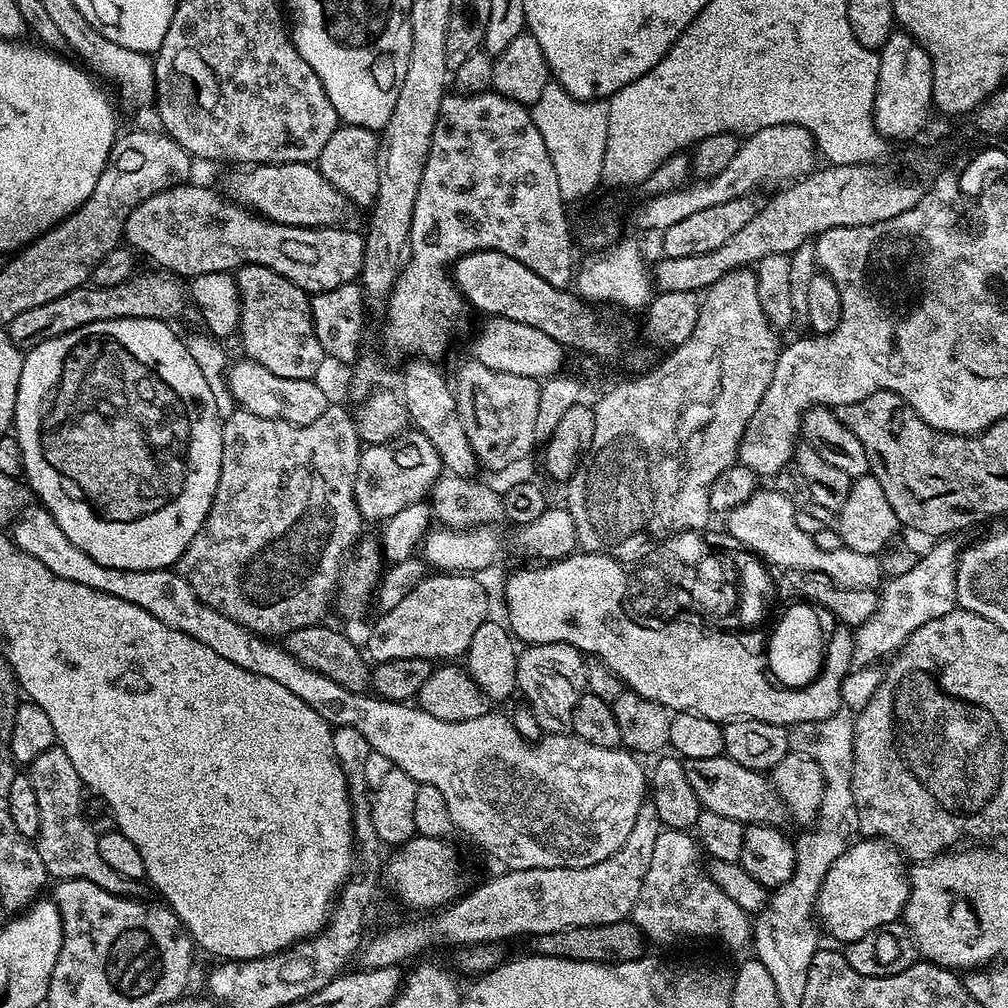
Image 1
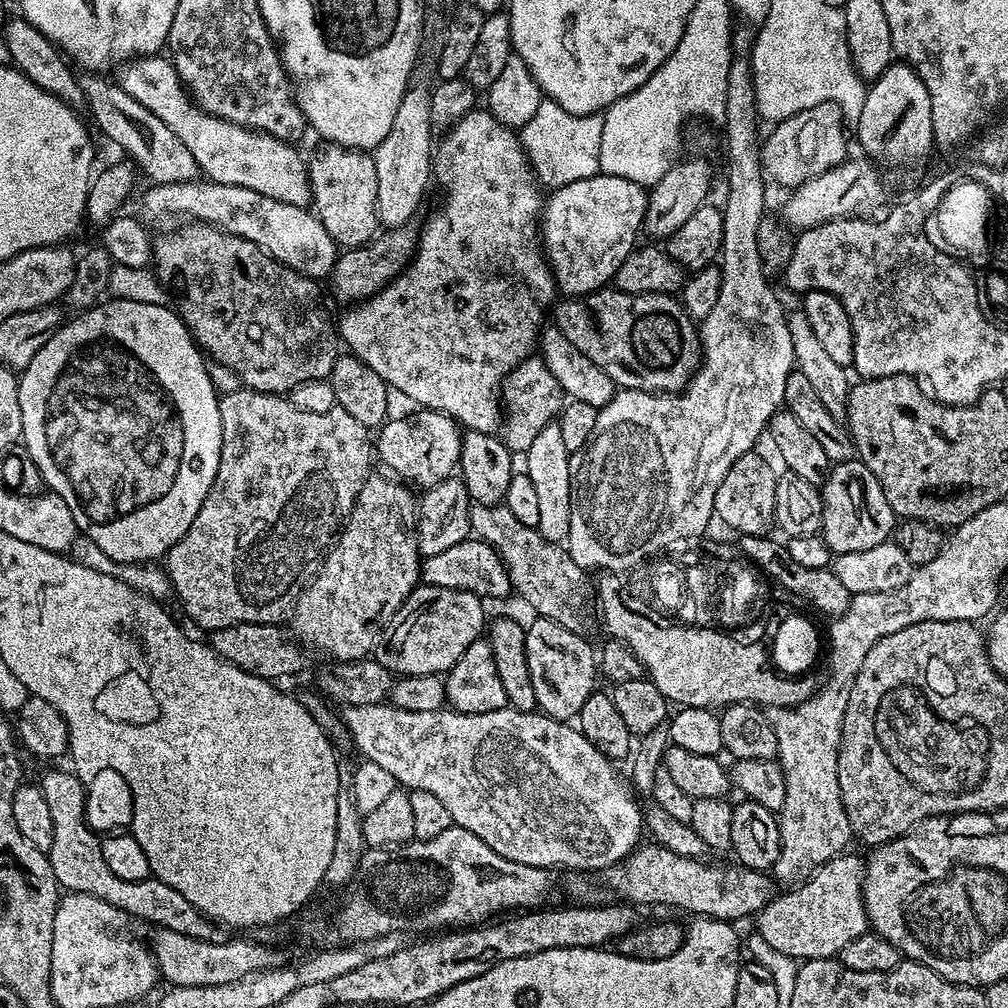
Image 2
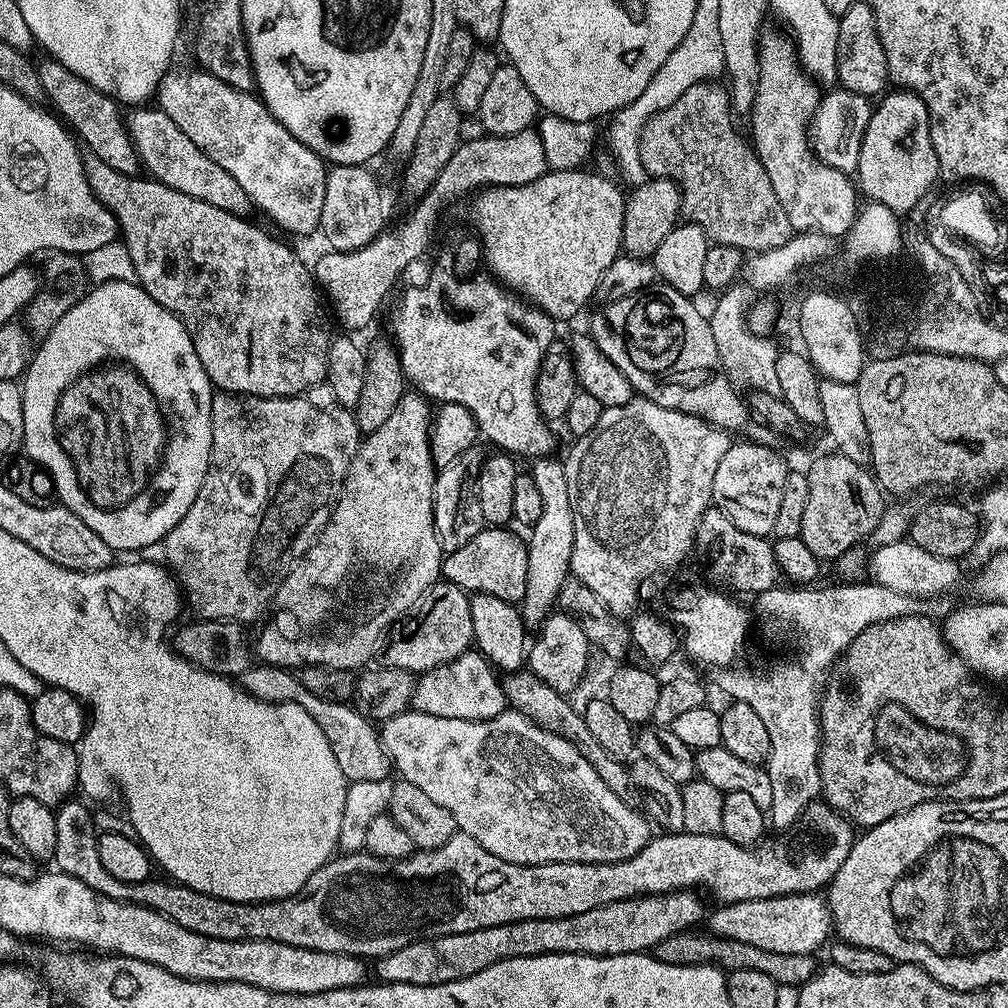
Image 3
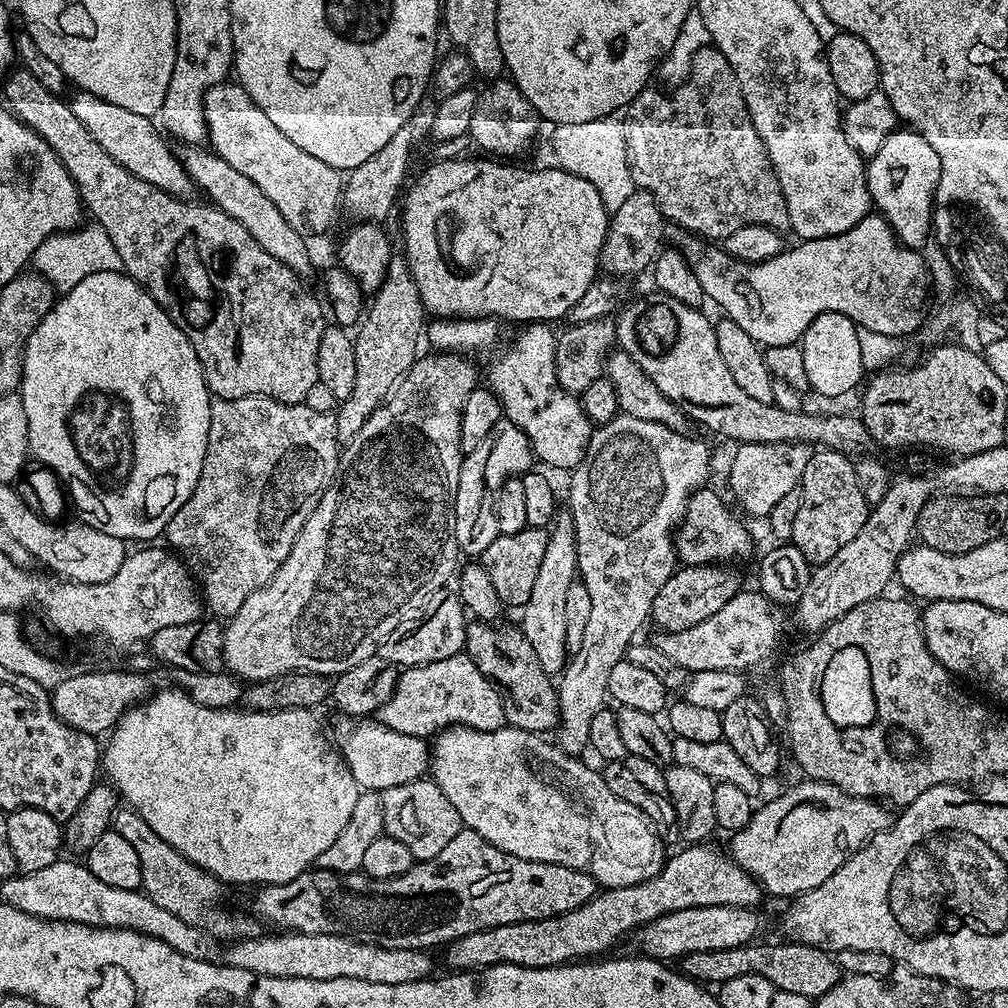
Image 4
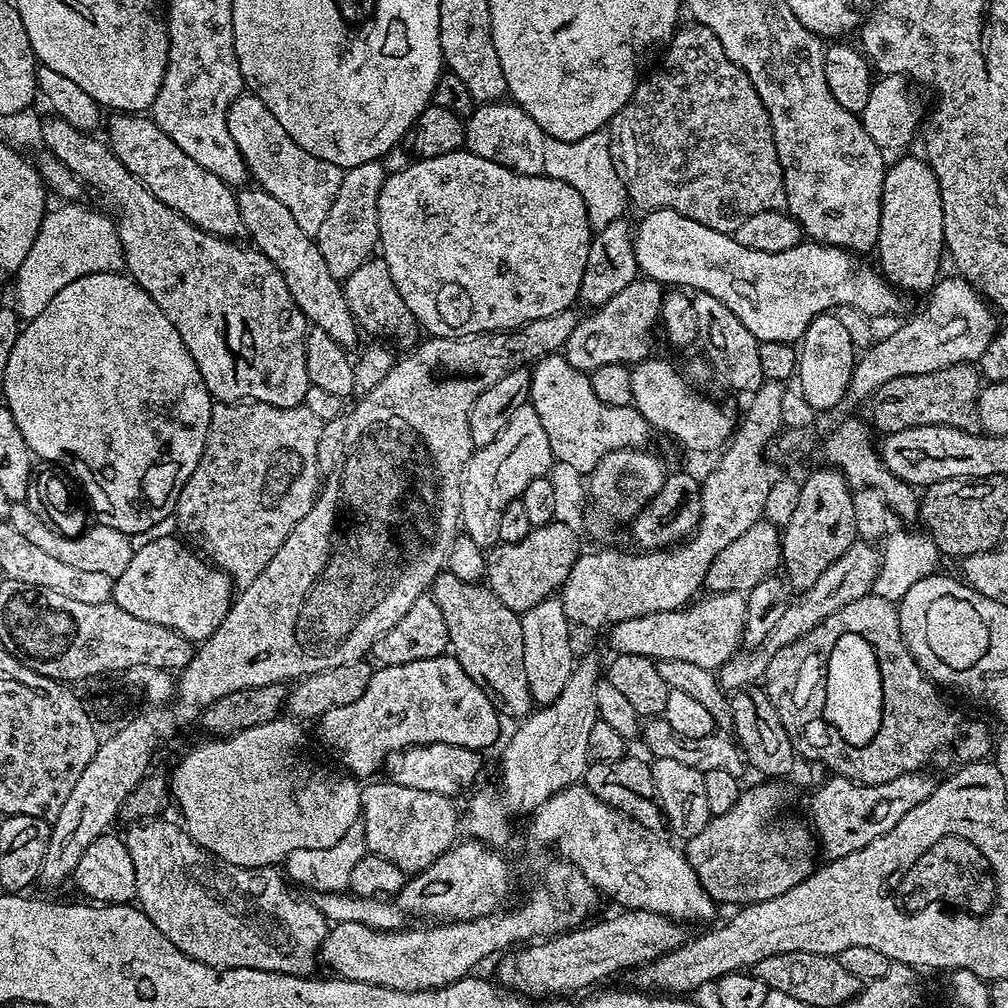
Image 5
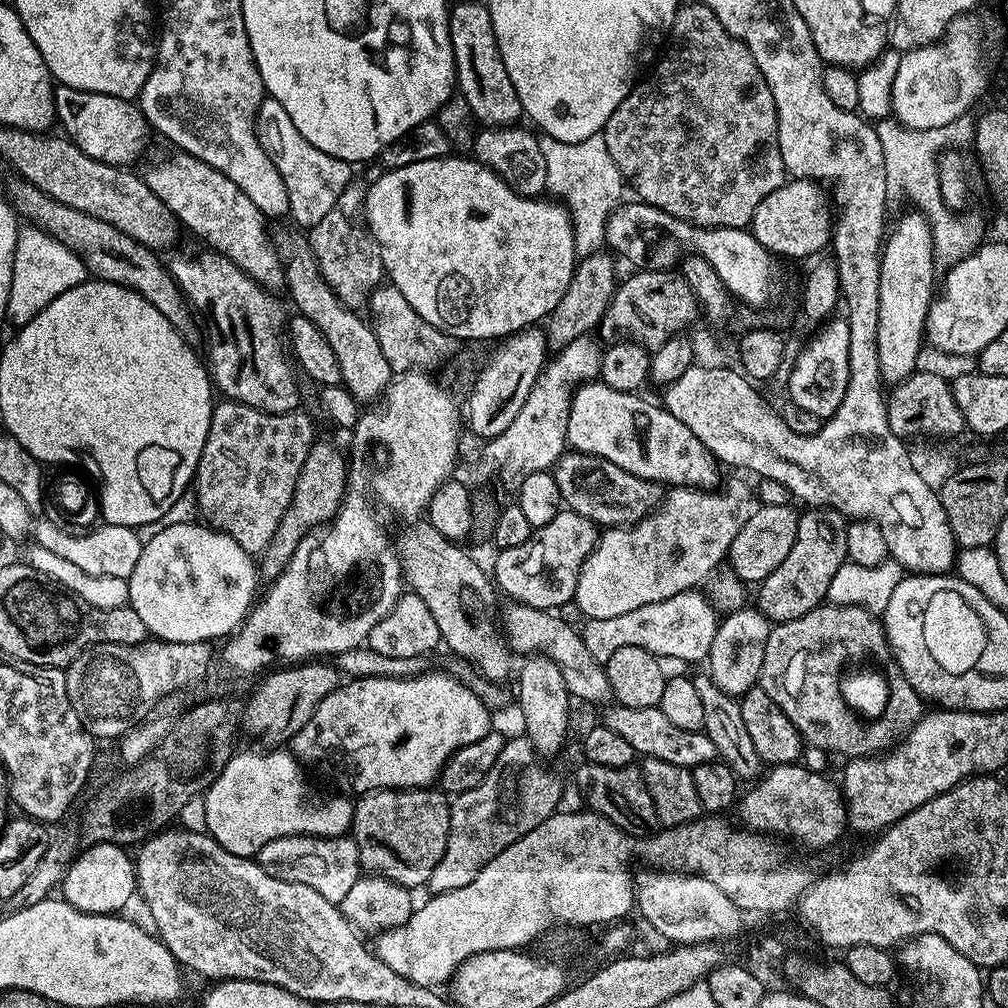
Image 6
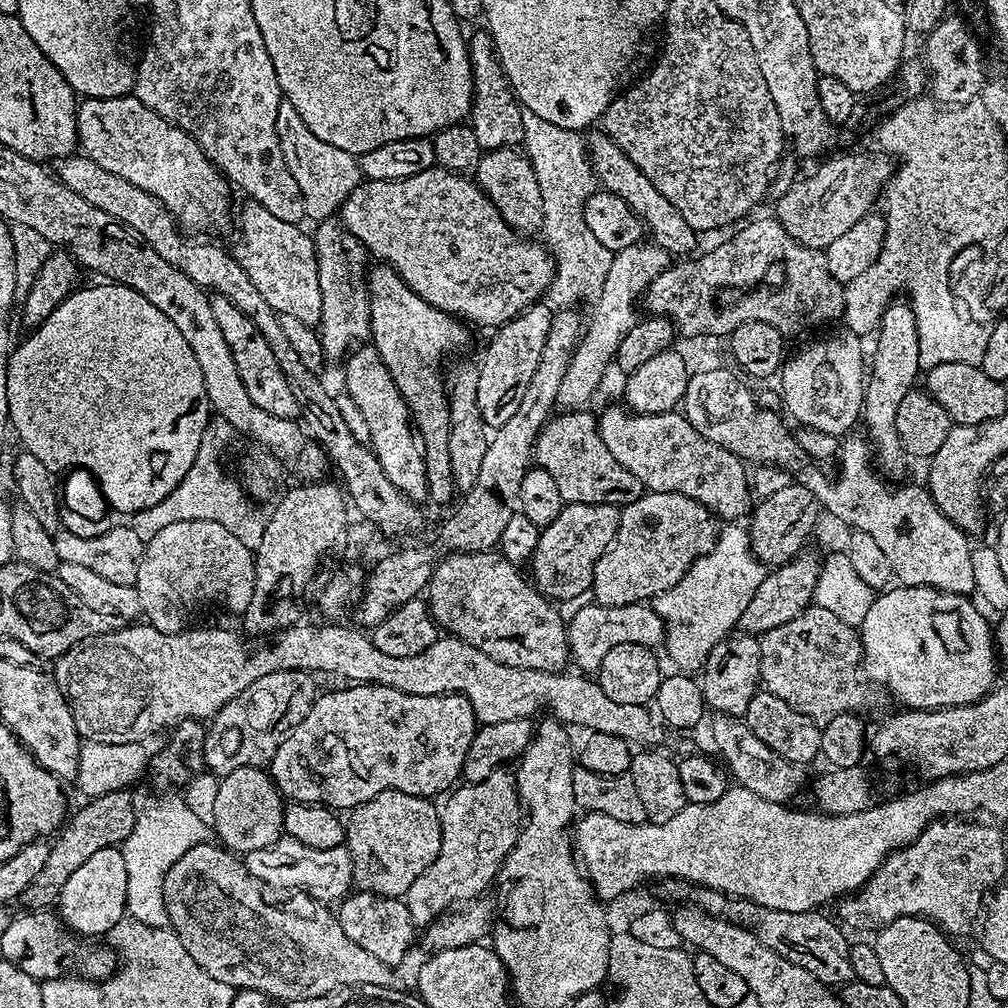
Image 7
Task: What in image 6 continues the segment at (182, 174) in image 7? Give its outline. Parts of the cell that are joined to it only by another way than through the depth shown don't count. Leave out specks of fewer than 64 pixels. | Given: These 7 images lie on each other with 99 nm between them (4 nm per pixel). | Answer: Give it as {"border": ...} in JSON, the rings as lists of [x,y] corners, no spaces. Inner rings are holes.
{"border":[[[63,86],[55,89],[54,99],[56,120],[64,127],[63,135],[90,158],[106,164],[132,166],[143,154],[148,144],[150,125],[133,101]]]}

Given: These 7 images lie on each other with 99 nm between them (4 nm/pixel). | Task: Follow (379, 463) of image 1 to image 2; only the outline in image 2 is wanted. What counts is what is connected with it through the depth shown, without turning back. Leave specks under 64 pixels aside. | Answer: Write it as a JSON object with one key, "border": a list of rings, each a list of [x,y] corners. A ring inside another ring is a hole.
{"border":[[[416,410],[412,417],[389,419],[379,429],[378,435],[374,440],[374,452],[379,463],[381,460],[393,472],[389,472],[393,477],[409,485],[417,484],[420,490],[427,490],[438,486],[438,482],[453,479],[454,473],[460,467],[462,429],[445,412]]]}

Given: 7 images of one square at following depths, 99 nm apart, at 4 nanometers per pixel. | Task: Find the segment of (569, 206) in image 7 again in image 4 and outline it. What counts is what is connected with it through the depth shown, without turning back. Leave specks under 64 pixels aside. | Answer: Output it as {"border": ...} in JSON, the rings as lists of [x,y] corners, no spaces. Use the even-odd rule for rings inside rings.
{"border":[[[619,115],[594,118],[594,122],[578,122],[577,124],[558,124],[551,129],[552,148],[556,151],[555,167],[564,172],[578,174],[578,178],[586,178],[598,194],[602,194],[602,202],[609,214],[618,210],[632,192],[637,191],[636,183],[632,177],[632,165],[628,162],[628,126]]]}

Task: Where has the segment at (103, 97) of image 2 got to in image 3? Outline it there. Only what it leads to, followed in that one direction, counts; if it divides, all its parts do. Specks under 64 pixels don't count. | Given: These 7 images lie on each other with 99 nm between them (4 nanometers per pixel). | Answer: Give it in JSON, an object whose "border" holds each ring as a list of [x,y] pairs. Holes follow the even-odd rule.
{"border":[[[136,106],[129,112],[132,113],[127,113],[126,123],[136,158],[151,179],[174,190],[182,190],[182,194],[190,194],[190,198],[210,202],[210,206],[218,206],[236,216],[247,217],[248,211],[253,211],[254,205],[246,190],[242,190],[237,180],[222,170],[210,154],[198,150],[198,146],[190,142],[190,137],[182,134],[178,122],[174,122],[174,118],[170,118],[159,106]]]}

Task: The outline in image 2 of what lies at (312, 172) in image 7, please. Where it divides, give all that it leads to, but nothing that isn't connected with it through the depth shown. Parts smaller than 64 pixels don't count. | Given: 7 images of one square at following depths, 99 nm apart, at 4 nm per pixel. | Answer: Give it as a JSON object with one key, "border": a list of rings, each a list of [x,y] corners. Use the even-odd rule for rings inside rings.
{"border":[[[167,55],[138,56],[121,68],[124,69],[118,77],[120,88],[126,90],[134,102],[142,102],[150,114],[162,118],[162,122],[182,138],[186,150],[194,154],[196,165],[211,183],[246,186],[246,190],[258,190],[258,194],[266,194],[266,198],[299,208],[311,205],[308,165],[305,157],[292,149],[295,147],[291,143],[203,112],[180,83],[180,76]]]}

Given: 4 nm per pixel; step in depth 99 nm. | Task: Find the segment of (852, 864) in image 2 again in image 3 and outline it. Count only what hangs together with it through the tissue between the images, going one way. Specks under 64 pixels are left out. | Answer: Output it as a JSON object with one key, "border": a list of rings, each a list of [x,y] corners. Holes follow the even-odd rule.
{"border":[[[815,892],[778,898],[754,898],[746,902],[720,904],[717,909],[706,920],[706,928],[711,935],[719,936],[721,940],[750,942],[750,946],[758,946],[761,950],[774,950],[774,954],[811,956],[819,953],[819,948],[823,949],[829,943],[828,935],[831,937],[834,932],[828,901]]]}

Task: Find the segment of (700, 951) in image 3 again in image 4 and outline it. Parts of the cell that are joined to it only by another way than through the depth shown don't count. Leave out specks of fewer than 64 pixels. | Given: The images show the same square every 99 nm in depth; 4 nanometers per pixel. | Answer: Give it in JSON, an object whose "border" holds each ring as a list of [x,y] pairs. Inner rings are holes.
{"border":[[[799,942],[760,943],[743,944],[730,950],[686,954],[680,957],[678,968],[688,979],[705,986],[719,986],[730,982],[730,978],[738,978],[742,974],[762,974],[762,978],[769,980],[778,992],[802,994],[802,998],[813,1002],[819,1000],[822,994],[826,994],[842,979],[841,970],[836,965],[835,959],[820,948],[806,946]]]}

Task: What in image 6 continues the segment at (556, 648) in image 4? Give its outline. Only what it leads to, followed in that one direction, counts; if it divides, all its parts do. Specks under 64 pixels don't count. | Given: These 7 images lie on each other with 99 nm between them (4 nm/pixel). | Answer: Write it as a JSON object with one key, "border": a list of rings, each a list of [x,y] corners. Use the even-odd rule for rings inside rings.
{"border":[[[532,654],[520,668],[520,689],[514,696],[520,699],[520,716],[524,719],[523,735],[528,737],[541,757],[548,758],[564,744],[568,734],[568,704],[570,697],[566,690],[566,682],[562,678],[562,670],[549,656]]]}

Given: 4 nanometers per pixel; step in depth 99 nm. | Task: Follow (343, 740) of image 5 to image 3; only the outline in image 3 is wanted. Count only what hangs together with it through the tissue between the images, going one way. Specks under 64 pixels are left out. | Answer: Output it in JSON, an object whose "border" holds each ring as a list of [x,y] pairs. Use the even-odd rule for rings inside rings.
{"border":[[[469,650],[448,664],[440,664],[423,673],[417,679],[412,708],[438,718],[489,720],[506,711],[504,685],[497,669],[487,657],[480,651]]]}

